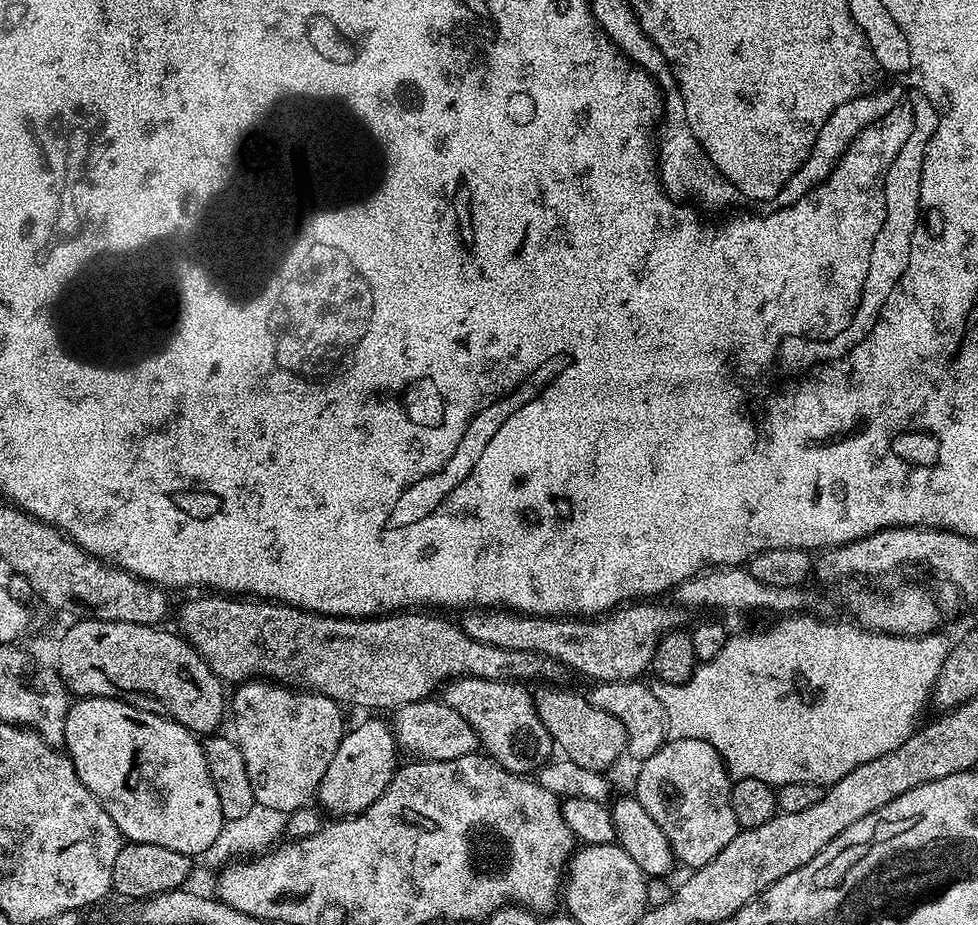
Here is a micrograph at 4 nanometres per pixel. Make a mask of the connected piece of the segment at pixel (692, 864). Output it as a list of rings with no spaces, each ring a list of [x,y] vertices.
[[[672,738],[658,750],[658,754],[650,754],[639,765],[640,773],[636,776],[636,792],[634,798],[658,822],[658,827],[672,847],[672,855],[677,861],[685,864],[685,869],[695,870],[706,866],[741,831],[740,824],[735,820],[734,808],[731,806],[731,792],[733,781],[728,775],[728,767],[724,759],[710,746],[710,742],[702,742],[702,738]]]

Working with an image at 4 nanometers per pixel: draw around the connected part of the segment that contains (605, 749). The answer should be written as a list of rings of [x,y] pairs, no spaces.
[[[540,686],[544,688],[535,689],[532,701],[538,710],[538,718],[542,718],[542,726],[546,726],[546,730],[550,734],[553,745],[562,751],[563,759],[570,762],[578,762],[578,766],[584,767],[586,770],[594,770],[595,772],[607,773],[608,767],[615,762],[621,755],[625,755],[628,739],[626,738],[626,730],[622,730],[622,722],[618,722],[618,718],[614,718],[614,714],[606,714],[606,710],[598,710],[598,706],[594,706],[588,701],[587,695],[571,692],[568,688],[556,688],[560,686]]]

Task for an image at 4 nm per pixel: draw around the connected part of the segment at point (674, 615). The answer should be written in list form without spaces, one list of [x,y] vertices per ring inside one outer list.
[[[632,602],[627,606],[621,606],[607,614],[601,614],[595,618],[573,618],[570,616],[525,616],[522,612],[513,612],[503,608],[473,607],[465,611],[458,623],[470,638],[478,642],[486,642],[494,646],[506,646],[506,650],[530,650],[543,656],[549,656],[551,660],[557,660],[565,669],[573,668],[584,676],[589,676],[589,681],[601,680],[639,680],[652,667],[654,650],[658,646],[660,637],[665,632],[671,632],[674,628],[681,627],[681,609],[659,608],[656,602]]]

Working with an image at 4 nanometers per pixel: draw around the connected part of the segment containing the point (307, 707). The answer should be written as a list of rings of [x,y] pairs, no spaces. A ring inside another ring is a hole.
[[[253,678],[237,687],[236,692],[230,696],[230,724],[236,727],[234,739],[236,744],[242,750],[242,758],[246,762],[246,774],[250,774],[250,790],[254,790],[254,798],[257,804],[270,806],[271,809],[284,811],[287,814],[297,812],[299,808],[305,807],[315,797],[318,786],[322,782],[322,774],[326,774],[326,766],[330,766],[330,761],[334,759],[334,754],[338,750],[338,742],[342,742],[346,731],[344,716],[341,705],[337,701],[331,700],[328,696],[322,695],[321,692],[311,690],[293,690],[291,687],[275,683],[270,680]]]

